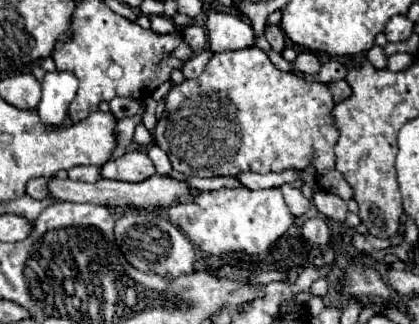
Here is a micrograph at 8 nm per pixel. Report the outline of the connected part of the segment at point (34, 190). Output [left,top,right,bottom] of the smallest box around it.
[27,178,51,198]

